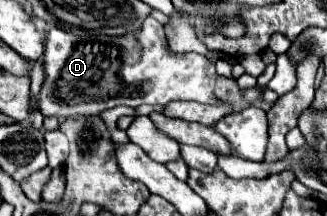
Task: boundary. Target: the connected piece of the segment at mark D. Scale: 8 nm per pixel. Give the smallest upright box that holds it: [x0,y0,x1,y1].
[37,17,297,119]

